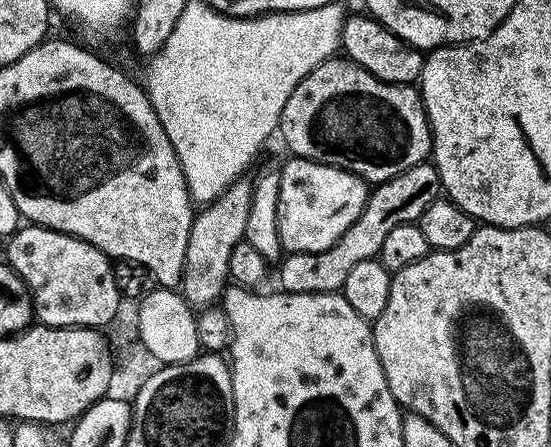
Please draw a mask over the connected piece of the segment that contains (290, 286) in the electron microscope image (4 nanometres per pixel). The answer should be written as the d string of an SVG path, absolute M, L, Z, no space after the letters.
M430 161L412 165L412 169L404 169L404 173L396 173L396 177L377 184L366 200L364 213L352 221L352 229L348 229L348 233L344 233L336 245L320 253L296 251L287 254L277 264L281 290L291 295L332 295L341 292L348 272L355 265L360 265L360 261L377 259L380 245L384 245L384 237L388 237L390 230L396 229L396 225L401 223L417 223L424 209L428 209L428 205L442 194L440 173Z

